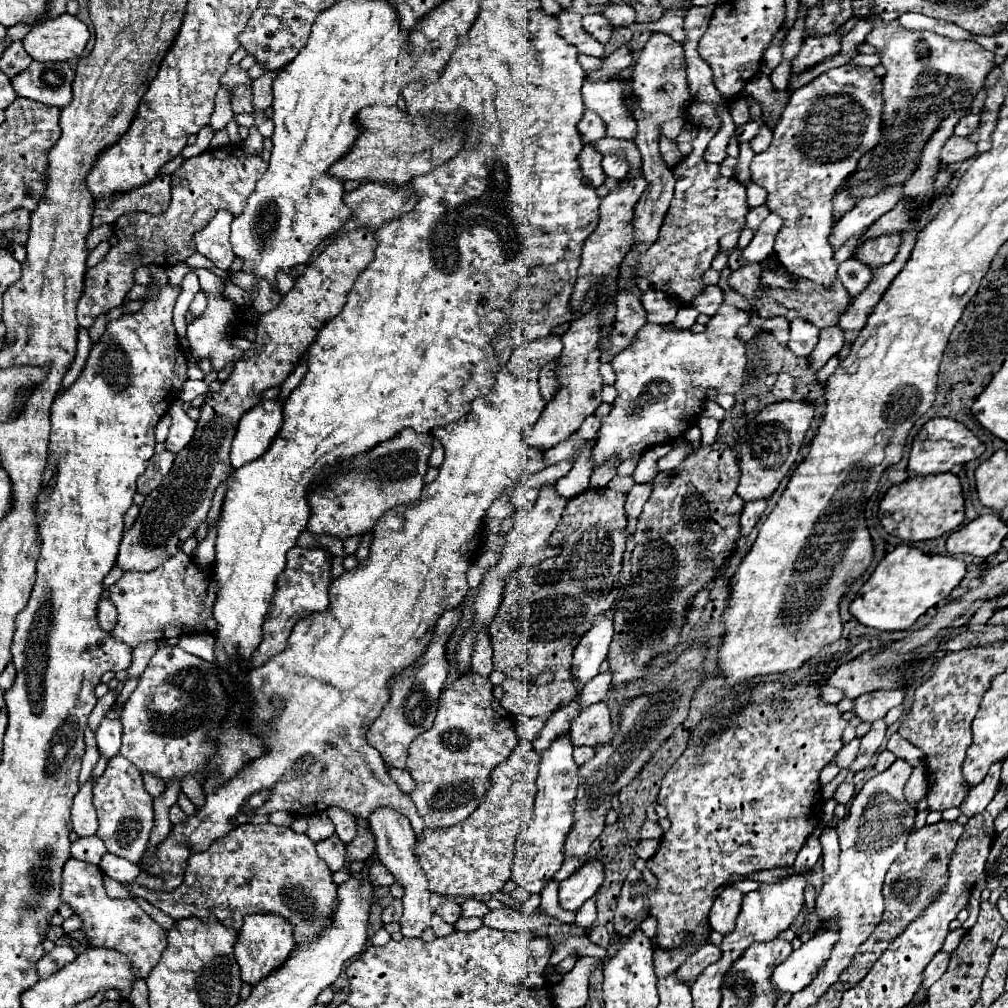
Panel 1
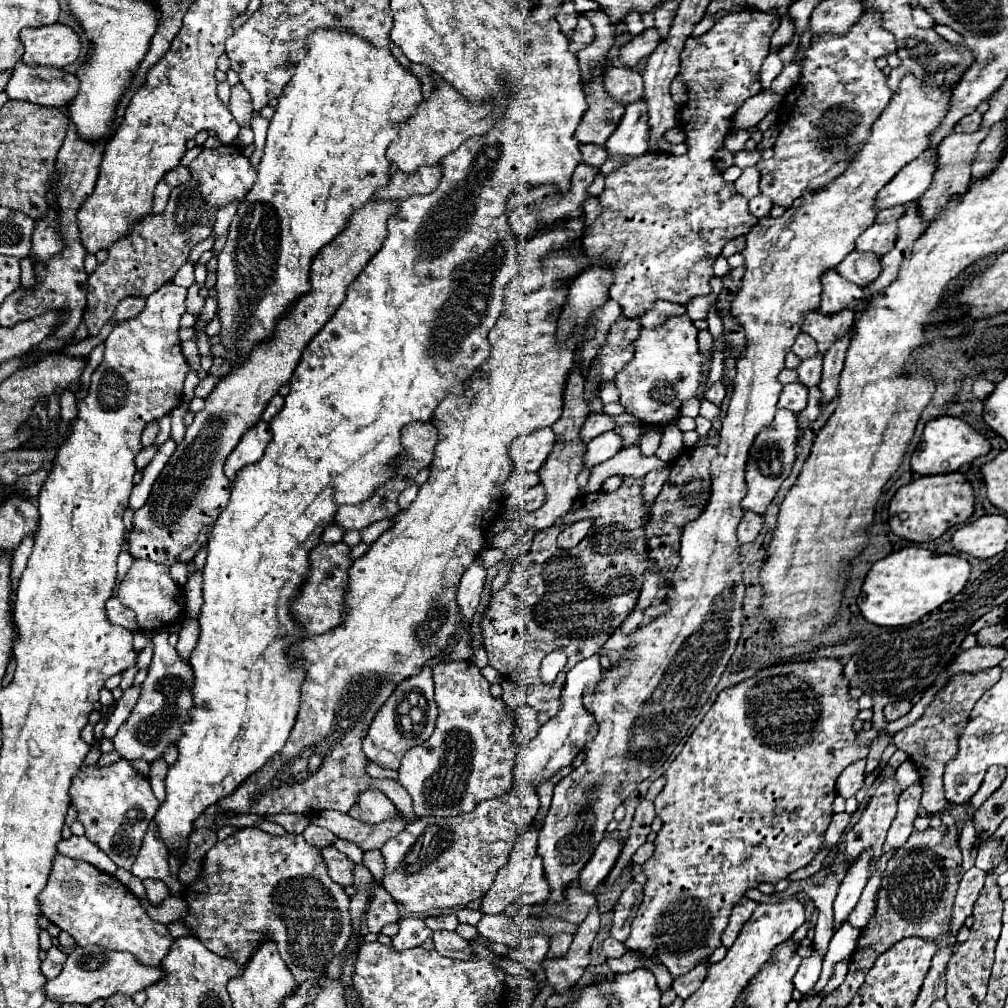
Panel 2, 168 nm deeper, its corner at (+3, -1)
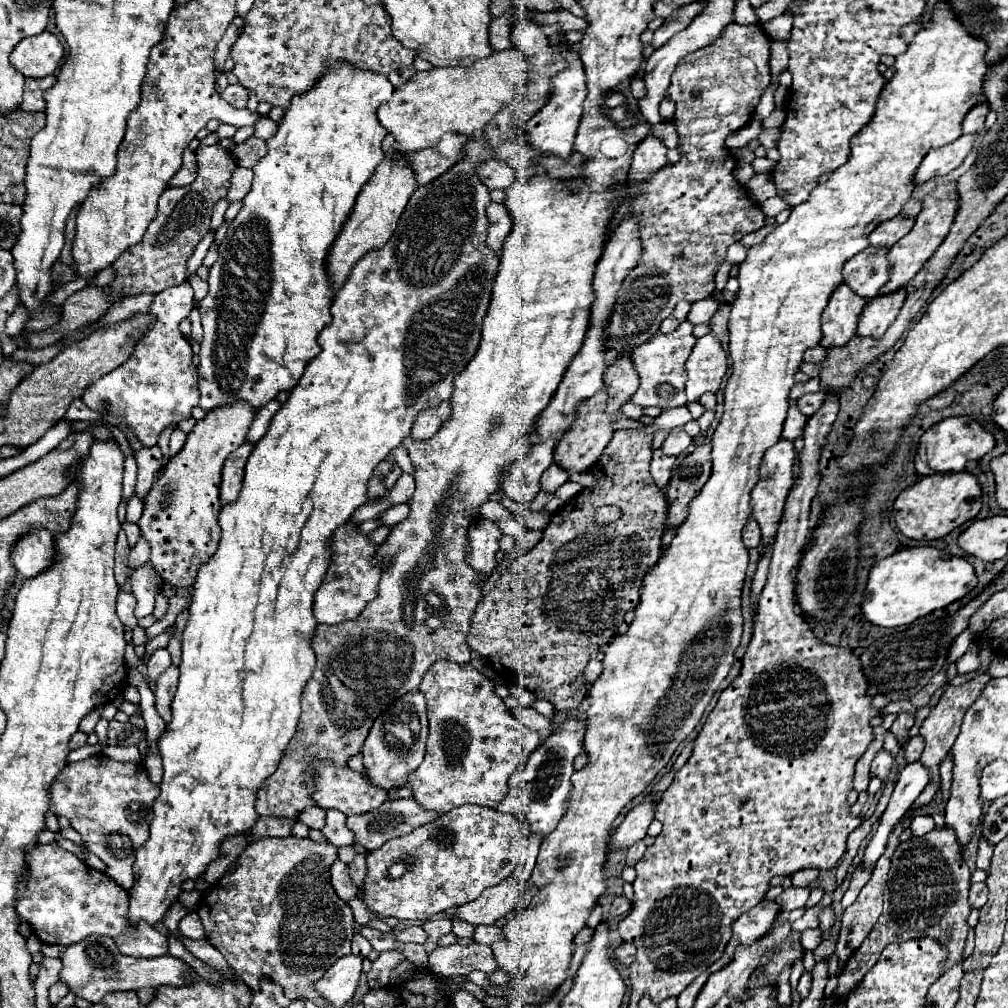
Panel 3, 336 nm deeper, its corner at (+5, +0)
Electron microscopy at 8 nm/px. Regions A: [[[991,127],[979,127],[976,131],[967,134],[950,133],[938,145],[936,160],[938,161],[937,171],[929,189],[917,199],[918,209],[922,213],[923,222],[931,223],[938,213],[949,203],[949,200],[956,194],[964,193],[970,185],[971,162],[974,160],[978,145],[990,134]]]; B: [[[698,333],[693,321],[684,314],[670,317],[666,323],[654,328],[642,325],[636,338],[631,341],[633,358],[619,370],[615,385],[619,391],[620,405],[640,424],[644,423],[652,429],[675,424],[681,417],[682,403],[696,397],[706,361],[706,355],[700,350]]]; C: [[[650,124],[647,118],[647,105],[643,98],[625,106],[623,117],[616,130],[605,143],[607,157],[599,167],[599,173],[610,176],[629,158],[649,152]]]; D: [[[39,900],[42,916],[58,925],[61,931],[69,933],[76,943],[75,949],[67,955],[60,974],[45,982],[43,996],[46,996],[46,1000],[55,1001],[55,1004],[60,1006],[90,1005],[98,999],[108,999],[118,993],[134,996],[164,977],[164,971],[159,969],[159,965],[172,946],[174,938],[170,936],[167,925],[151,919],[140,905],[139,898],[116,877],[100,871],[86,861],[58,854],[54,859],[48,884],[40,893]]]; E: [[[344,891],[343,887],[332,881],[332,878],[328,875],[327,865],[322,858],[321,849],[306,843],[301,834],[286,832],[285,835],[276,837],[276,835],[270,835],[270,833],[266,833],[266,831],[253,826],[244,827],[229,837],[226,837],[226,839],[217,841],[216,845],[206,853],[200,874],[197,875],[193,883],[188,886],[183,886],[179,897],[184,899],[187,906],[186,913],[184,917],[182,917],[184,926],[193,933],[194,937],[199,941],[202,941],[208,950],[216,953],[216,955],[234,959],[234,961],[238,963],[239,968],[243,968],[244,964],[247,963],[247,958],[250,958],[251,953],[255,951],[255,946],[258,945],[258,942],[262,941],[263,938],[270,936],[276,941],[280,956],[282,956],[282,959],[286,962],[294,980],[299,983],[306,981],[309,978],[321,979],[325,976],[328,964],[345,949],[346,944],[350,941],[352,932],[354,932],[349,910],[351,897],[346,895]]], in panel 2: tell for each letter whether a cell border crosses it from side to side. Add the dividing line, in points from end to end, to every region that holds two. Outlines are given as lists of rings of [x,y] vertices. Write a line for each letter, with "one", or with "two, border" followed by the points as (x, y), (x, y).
A: one
B: one
C: one
D: two, border (76, 945), (97, 944), (106, 949), (127, 951), (145, 966), (158, 967)
E: one

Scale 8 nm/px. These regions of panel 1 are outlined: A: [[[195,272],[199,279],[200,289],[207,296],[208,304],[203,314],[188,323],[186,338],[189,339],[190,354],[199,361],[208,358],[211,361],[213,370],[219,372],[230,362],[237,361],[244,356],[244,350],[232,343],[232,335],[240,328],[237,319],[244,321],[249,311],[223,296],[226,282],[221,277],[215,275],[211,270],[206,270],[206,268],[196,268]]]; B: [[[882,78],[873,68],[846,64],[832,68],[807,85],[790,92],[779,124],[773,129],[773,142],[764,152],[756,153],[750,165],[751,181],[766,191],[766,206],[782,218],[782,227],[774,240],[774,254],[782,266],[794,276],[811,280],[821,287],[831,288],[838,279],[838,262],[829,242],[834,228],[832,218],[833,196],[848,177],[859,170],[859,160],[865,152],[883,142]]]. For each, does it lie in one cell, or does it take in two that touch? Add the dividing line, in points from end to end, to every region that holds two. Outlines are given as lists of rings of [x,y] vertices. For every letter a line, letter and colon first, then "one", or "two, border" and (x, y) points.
A: one
B: one

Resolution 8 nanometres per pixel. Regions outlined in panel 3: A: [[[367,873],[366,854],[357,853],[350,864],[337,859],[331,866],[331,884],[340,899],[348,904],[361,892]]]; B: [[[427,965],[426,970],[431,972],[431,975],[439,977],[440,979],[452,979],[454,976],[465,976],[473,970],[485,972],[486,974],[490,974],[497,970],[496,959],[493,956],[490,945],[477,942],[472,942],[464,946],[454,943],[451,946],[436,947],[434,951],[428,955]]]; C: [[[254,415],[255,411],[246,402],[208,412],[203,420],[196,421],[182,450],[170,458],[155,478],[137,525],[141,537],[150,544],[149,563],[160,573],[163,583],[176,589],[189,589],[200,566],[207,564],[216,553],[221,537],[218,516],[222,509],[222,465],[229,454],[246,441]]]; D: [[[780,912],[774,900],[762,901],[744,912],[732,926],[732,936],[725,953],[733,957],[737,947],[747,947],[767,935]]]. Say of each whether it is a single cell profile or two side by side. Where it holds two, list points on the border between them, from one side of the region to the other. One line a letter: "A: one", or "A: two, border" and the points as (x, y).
A: two, border (348, 865), (349, 876), (360, 887)
B: one
C: one
D: one

